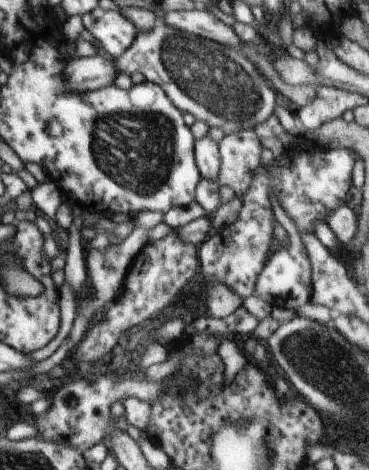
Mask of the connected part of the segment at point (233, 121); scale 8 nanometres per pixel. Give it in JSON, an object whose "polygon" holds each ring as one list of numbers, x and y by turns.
{"polygon":[[156,18,154,28,147,33,137,32,136,41,123,55,114,58,119,72,130,75,134,71,143,74,146,81,157,84,169,96,173,105,184,114,191,114,203,121,212,130,221,129,225,135,236,131,257,128,264,124,273,112,277,94,271,90,261,72,237,49,221,45,216,41,189,35,167,25,163,18]]}

